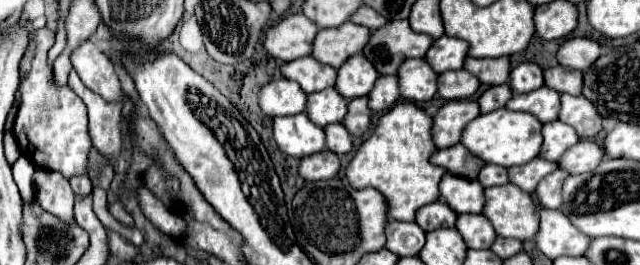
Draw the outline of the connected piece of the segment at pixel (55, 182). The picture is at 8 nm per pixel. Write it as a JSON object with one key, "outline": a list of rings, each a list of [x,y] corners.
{"outline":[[[34,172],[34,194],[48,212],[58,214],[66,222],[74,222],[72,206],[74,192],[68,184],[68,178],[60,172]]]}

